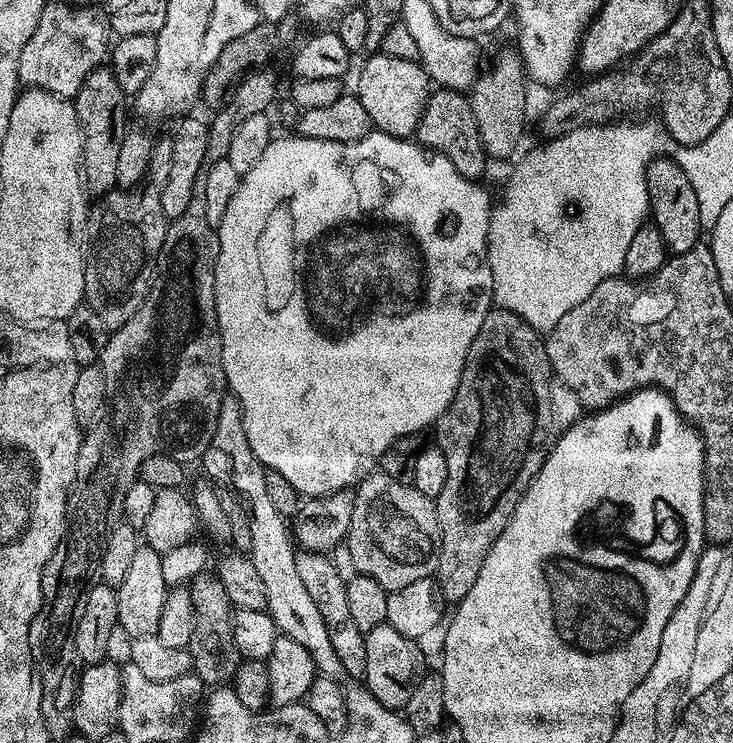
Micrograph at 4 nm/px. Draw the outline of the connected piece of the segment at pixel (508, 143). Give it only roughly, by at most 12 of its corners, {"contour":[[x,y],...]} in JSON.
{"contour":[[504,48],[470,89],[489,157],[524,136],[530,77]]}

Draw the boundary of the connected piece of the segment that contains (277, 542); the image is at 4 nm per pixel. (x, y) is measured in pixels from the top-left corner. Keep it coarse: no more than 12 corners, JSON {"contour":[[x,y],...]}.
{"contour":[[222,402],[203,475],[250,522],[250,559],[277,633],[343,681],[330,630],[302,586],[298,548],[266,494],[240,404]]}

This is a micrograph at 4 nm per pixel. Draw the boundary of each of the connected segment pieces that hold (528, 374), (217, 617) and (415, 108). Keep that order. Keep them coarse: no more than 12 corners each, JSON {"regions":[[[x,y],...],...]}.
{"regions":[[[493,307],[434,425],[459,602],[548,456],[545,337]],[[217,575],[190,591],[196,625],[187,651],[208,686],[231,681],[232,603]],[[372,54],[354,94],[373,129],[411,137],[428,101],[415,60]]]}

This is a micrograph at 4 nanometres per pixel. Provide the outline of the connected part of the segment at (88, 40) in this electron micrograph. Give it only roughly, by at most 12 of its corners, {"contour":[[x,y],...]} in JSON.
{"contour":[[46,5],[20,84],[75,98],[110,52],[97,12]]}

